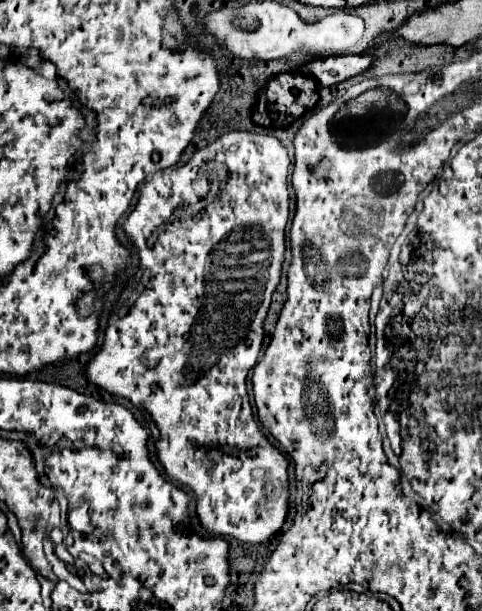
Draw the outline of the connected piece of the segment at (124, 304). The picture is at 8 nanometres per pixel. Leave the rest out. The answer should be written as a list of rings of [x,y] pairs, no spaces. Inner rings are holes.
[[[232,131],[232,133],[226,133],[224,137],[220,137],[218,141],[214,141],[212,143],[212,159],[216,159],[216,161],[220,161],[228,167],[230,181],[222,187],[222,193],[220,193],[218,201],[210,203],[198,215],[180,215],[182,209],[196,203],[196,201],[188,201],[188,199],[198,195],[198,193],[194,193],[194,187],[188,187],[188,189],[192,189],[190,195],[182,195],[180,203],[168,203],[168,201],[158,203],[160,195],[164,195],[164,199],[166,199],[168,183],[162,183],[160,175],[154,175],[152,181],[144,183],[144,187],[140,191],[140,199],[138,199],[134,211],[128,215],[126,225],[124,225],[124,231],[126,231],[128,239],[134,243],[134,247],[140,253],[140,269],[134,275],[136,281],[130,283],[122,291],[122,295],[120,295],[120,299],[118,299],[118,303],[116,303],[116,307],[114,307],[114,311],[108,319],[110,325],[108,325],[106,335],[104,335],[104,345],[92,357],[92,361],[88,363],[86,375],[90,377],[92,383],[100,385],[102,389],[106,389],[110,393],[116,393],[120,397],[130,399],[136,407],[144,407],[152,415],[152,419],[158,427],[160,439],[164,443],[164,447],[156,447],[158,459],[164,465],[166,475],[170,479],[180,481],[182,485],[190,487],[196,493],[196,497],[198,497],[196,513],[198,513],[200,523],[208,531],[218,533],[218,535],[228,535],[228,537],[234,537],[234,539],[244,541],[244,543],[262,543],[262,541],[270,539],[272,535],[280,533],[280,529],[286,521],[286,515],[288,515],[288,497],[290,497],[288,459],[268,441],[268,437],[260,431],[258,423],[254,421],[252,407],[250,407],[250,401],[248,401],[248,391],[246,391],[246,377],[248,377],[248,371],[258,361],[262,341],[264,341],[264,319],[266,319],[266,313],[268,313],[268,307],[270,307],[270,301],[272,301],[272,293],[276,291],[276,287],[280,283],[280,277],[282,277],[282,263],[284,263],[284,251],[286,251],[284,229],[286,229],[288,213],[290,213],[290,197],[288,197],[288,185],[286,185],[290,159],[288,159],[288,151],[282,147],[282,143],[276,137],[248,133],[248,131]],[[148,231],[150,231],[150,235],[154,235],[154,233],[158,233],[158,235],[152,241],[148,241]]]

